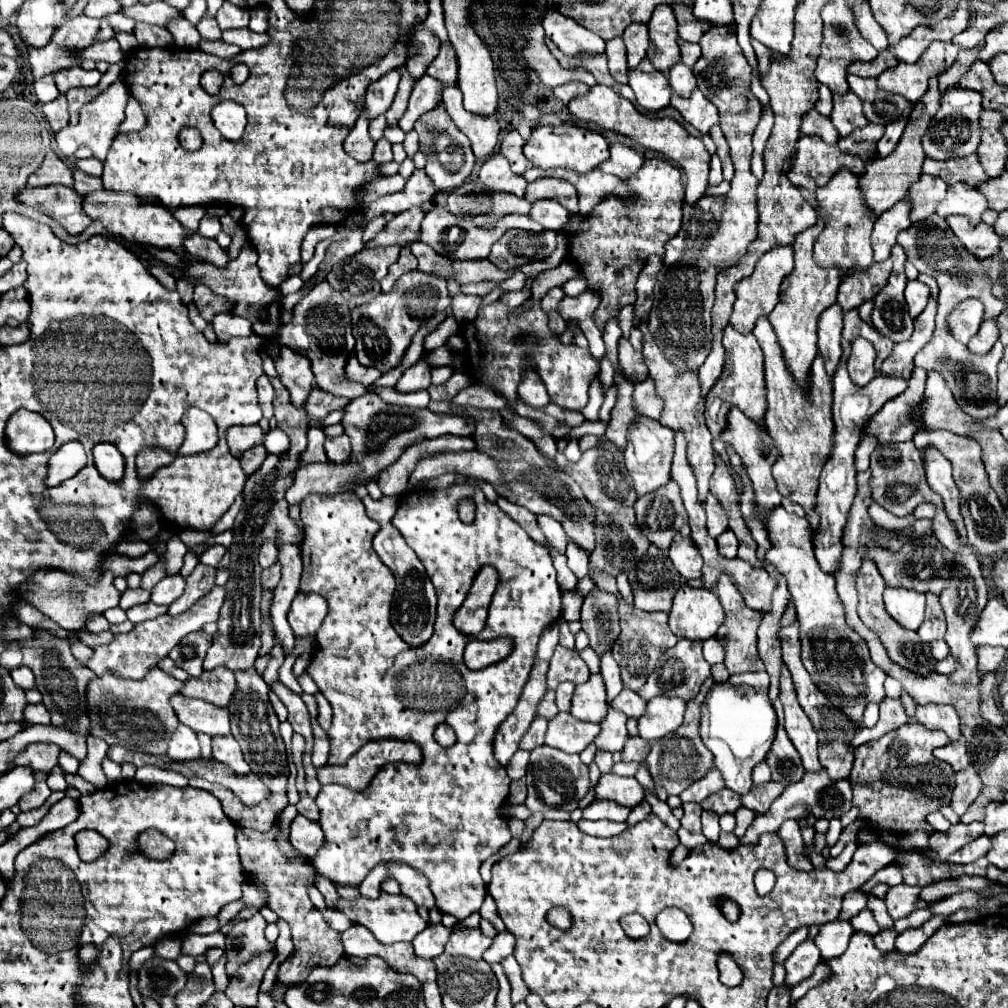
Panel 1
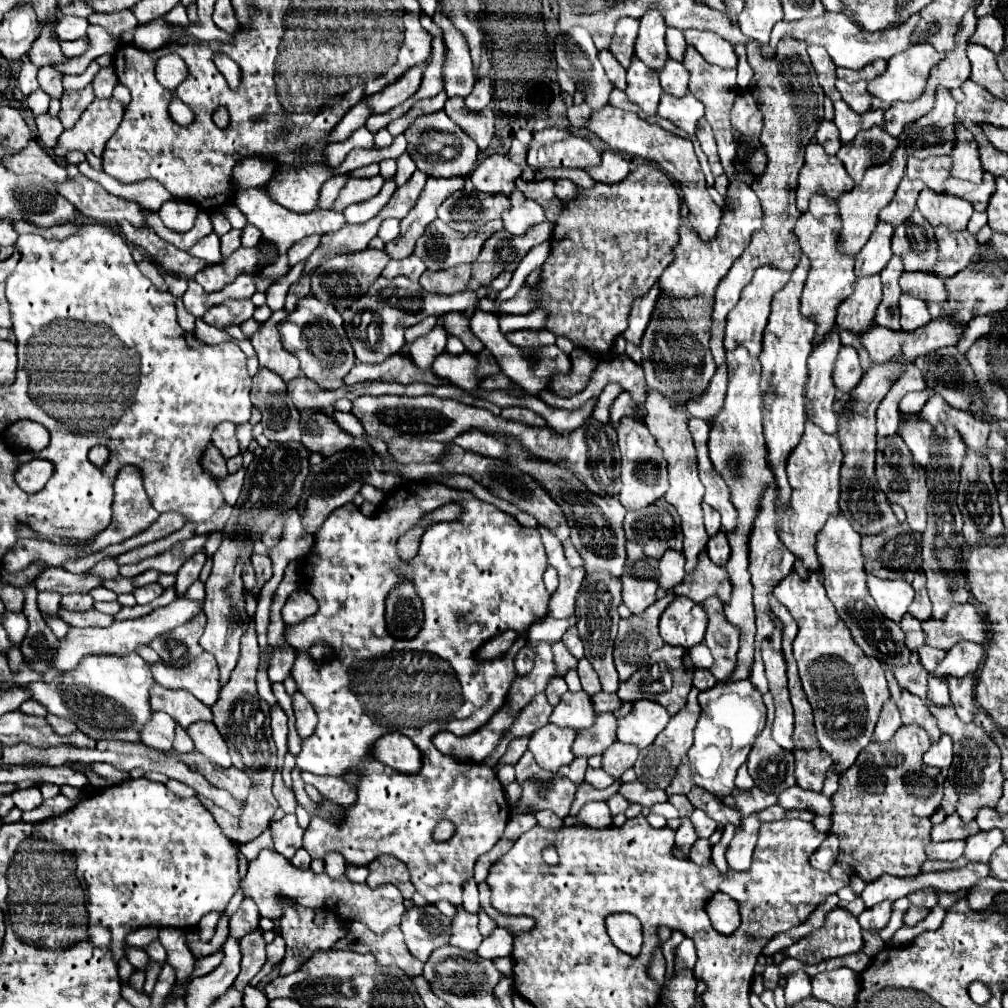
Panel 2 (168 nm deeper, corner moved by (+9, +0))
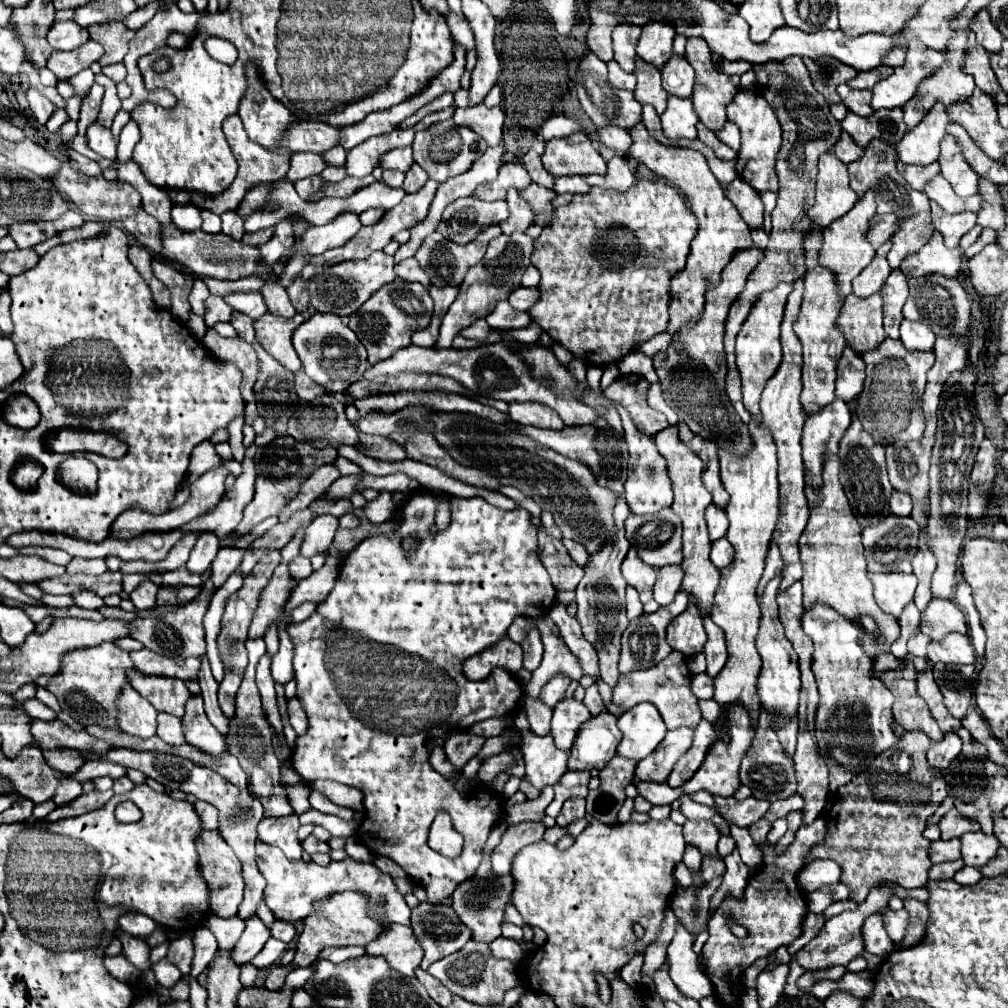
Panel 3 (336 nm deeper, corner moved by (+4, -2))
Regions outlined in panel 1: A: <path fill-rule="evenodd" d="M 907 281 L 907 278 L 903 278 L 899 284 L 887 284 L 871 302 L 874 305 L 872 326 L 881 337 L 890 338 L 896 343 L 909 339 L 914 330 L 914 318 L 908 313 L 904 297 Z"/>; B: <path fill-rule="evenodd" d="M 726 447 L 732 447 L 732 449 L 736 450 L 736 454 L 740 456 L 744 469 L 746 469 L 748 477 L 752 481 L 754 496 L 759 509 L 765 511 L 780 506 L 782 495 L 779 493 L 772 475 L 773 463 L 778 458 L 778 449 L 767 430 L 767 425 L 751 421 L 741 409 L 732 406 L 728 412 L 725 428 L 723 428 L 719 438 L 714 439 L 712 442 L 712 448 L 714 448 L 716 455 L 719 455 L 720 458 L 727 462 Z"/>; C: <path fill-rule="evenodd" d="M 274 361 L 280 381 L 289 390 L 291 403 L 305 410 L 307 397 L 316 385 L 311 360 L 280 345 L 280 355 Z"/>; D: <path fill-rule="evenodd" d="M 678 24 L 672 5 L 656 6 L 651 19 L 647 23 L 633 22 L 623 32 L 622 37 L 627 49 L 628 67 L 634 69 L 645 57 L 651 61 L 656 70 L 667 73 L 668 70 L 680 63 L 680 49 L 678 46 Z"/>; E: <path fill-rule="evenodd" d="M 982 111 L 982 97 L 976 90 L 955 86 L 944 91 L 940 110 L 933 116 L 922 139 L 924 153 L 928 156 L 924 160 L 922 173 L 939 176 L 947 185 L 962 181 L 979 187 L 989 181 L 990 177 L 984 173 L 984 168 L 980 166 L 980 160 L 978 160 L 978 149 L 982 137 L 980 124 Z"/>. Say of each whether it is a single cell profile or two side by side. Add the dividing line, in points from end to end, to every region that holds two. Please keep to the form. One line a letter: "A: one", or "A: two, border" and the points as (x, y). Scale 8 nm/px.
A: one
B: one
C: one
D: two, border (646, 23), (649, 37), (647, 56)
E: two, border (977, 153), (973, 152), (962, 157), (943, 160), (928, 158)

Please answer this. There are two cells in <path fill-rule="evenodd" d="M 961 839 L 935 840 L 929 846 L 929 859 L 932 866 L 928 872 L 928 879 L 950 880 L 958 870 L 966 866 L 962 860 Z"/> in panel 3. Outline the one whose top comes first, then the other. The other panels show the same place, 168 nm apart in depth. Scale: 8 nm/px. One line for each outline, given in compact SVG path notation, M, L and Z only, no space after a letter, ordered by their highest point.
M952 838L951 840L935 840L929 846L929 859L932 864L940 864L947 861L962 859L961 839Z
M962 859L955 861L942 862L940 864L932 864L929 872L928 879L931 880L950 880L958 870L962 870L965 867Z

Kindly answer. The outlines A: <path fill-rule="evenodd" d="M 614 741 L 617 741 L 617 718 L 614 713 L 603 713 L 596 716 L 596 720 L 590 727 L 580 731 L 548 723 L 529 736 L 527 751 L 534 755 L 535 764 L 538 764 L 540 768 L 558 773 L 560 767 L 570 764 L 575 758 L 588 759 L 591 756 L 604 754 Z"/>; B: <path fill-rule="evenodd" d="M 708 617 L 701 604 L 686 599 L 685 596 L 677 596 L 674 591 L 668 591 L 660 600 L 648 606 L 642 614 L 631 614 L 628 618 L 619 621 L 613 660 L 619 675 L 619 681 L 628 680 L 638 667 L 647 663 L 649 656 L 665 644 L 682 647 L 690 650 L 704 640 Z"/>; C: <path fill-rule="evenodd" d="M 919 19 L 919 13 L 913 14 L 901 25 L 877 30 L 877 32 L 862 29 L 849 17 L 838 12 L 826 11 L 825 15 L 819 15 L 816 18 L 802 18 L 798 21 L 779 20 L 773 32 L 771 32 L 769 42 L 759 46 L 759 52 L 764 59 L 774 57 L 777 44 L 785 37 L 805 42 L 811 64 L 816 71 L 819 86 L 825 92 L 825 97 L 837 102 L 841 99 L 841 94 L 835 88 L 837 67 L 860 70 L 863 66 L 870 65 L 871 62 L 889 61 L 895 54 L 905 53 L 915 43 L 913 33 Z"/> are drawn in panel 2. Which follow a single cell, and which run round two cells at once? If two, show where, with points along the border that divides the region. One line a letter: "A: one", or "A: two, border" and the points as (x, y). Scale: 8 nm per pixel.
A: two, border (577, 731), (572, 742), (572, 754), (575, 757)
B: two, border (676, 595), (663, 610), (658, 621), (658, 633), (665, 643)
C: two, border (807, 45), (814, 44), (823, 47), (827, 56), (836, 67)

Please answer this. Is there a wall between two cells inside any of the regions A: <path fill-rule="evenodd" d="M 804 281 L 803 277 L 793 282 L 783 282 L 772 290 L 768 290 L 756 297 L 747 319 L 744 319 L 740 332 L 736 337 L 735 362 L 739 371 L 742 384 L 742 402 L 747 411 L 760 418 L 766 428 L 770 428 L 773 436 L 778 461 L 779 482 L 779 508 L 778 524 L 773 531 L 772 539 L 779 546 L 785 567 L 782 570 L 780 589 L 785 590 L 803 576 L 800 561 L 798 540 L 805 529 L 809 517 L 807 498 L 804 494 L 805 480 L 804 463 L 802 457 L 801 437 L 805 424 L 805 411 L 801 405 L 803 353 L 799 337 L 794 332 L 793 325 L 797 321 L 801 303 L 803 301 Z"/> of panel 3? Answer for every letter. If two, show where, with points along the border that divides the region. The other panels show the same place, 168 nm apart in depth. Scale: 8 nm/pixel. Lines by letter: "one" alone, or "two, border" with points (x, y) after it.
A: two, border (793, 282), (779, 324), (781, 359), (760, 393), (760, 418)

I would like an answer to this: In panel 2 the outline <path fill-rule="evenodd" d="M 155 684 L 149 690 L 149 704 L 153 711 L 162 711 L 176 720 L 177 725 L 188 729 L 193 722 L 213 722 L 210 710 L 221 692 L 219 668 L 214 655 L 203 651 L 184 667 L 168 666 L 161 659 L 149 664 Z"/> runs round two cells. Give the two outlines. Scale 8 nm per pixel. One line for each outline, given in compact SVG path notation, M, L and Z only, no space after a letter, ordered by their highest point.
M203 651L184 667L168 666L161 659L149 664L155 683L172 690L188 690L202 704L212 707L221 692L219 668L214 655Z
M155 683L149 690L149 704L153 711L162 711L176 720L177 725L188 729L193 722L213 722L210 707L202 704L188 690L172 690Z

